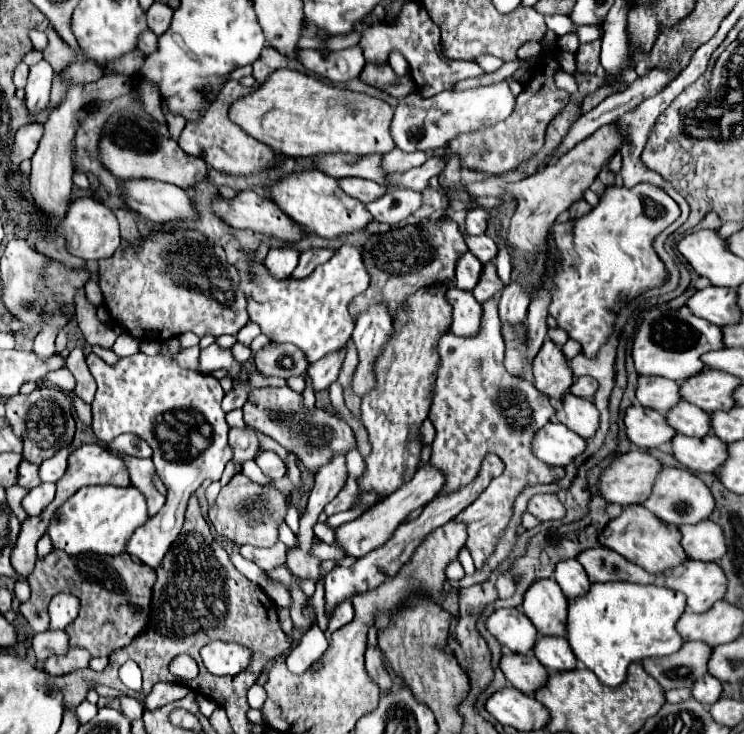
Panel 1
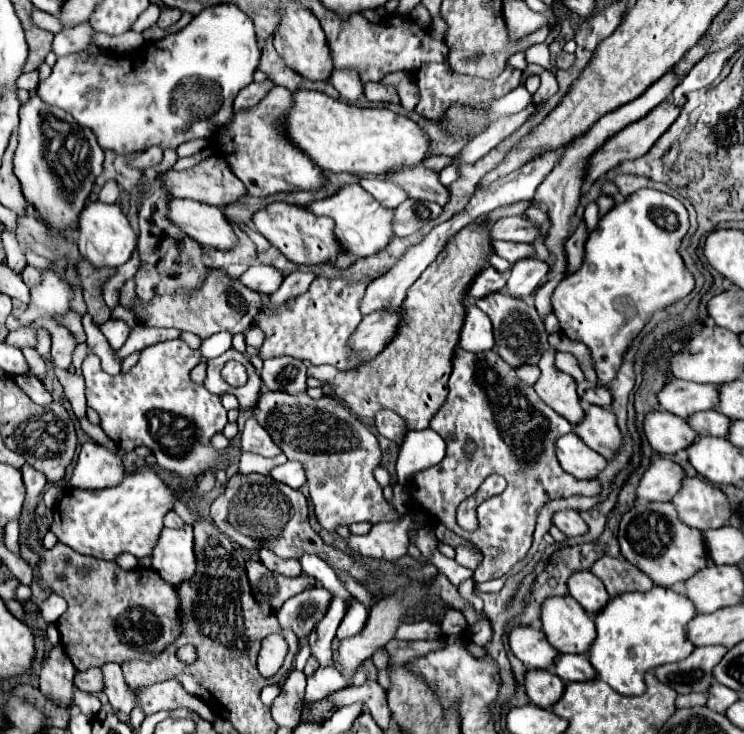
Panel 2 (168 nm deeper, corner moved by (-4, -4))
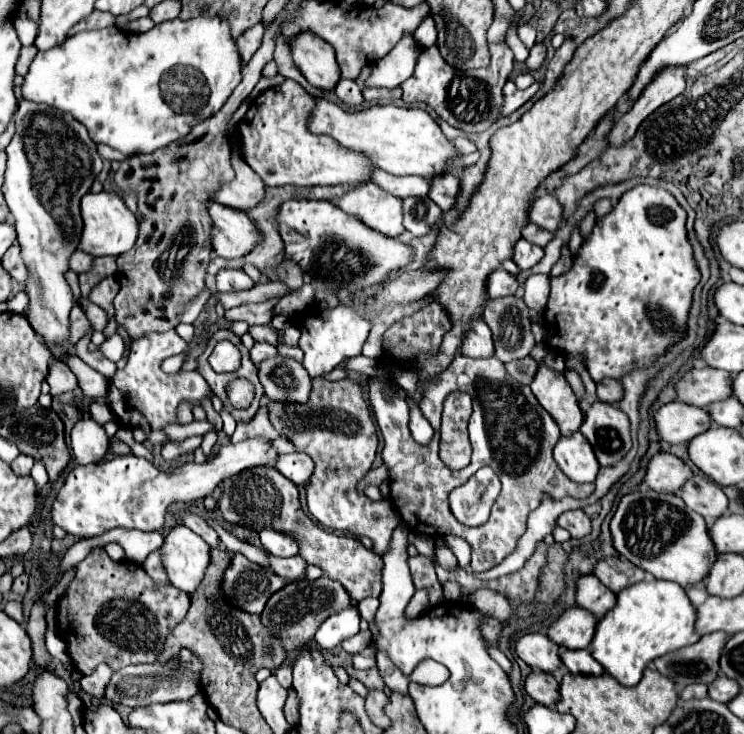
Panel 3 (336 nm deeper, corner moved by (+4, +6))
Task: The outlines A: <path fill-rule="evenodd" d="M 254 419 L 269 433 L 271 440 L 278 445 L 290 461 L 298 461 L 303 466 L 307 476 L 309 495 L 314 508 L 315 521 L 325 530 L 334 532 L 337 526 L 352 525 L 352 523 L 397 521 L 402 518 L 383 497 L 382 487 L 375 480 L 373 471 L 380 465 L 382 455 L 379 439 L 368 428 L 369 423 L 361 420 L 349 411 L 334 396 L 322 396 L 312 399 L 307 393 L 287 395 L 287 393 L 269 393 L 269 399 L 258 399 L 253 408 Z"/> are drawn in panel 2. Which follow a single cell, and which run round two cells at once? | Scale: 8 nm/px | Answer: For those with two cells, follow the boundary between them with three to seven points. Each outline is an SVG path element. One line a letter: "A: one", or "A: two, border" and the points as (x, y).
A: one

